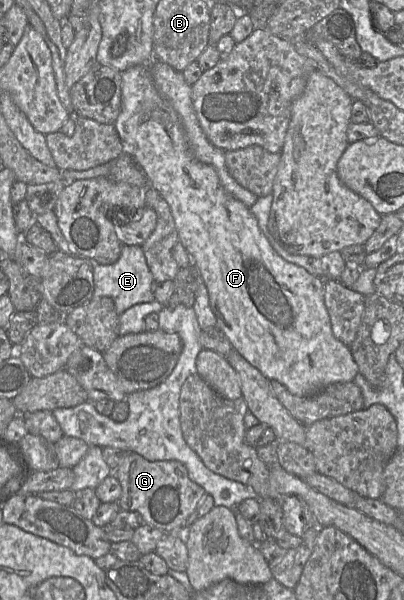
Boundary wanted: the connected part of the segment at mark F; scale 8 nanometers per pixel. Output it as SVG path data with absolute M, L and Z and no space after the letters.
M135 65L121 72L122 78L122 106L114 127L122 142L124 152L130 155L146 175L149 186L156 189L165 199L178 232L178 239L191 256L193 264L199 269L208 290L210 306L216 317L216 327L224 332L232 347L252 366L257 368L267 379L280 382L287 390L298 397L310 397L332 383L345 383L354 381L358 373L358 366L354 361L350 347L344 345L333 335L330 317L324 302L324 279L312 275L303 267L290 263L279 256L270 245L268 239L258 226L257 219L244 203L225 191L220 183L215 169L198 161L189 148L180 117L170 103L162 97L155 86L150 73L150 66Z

